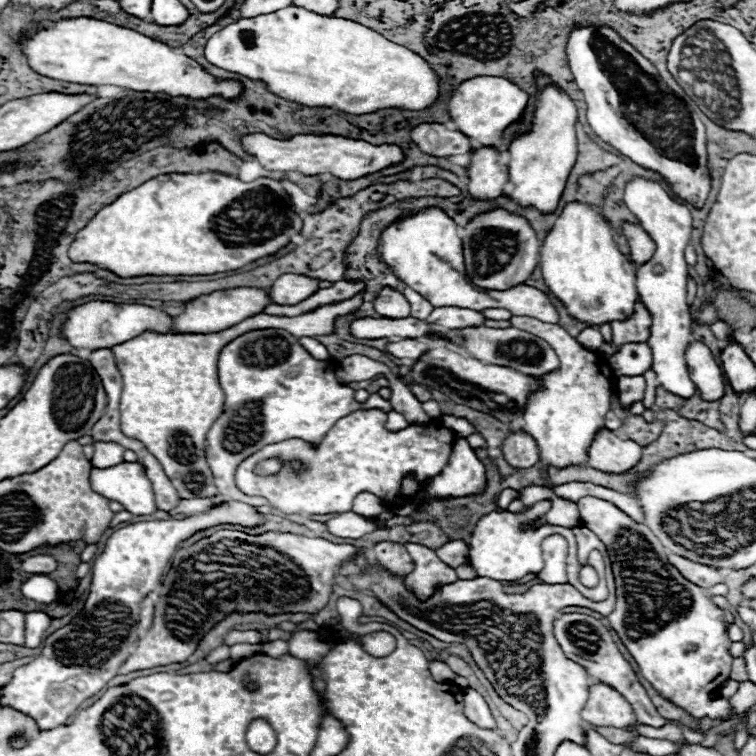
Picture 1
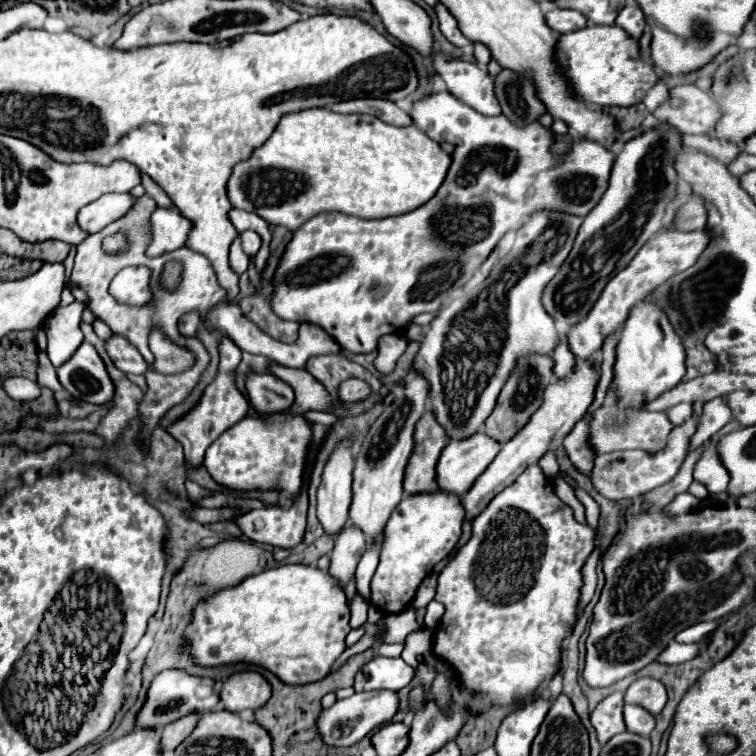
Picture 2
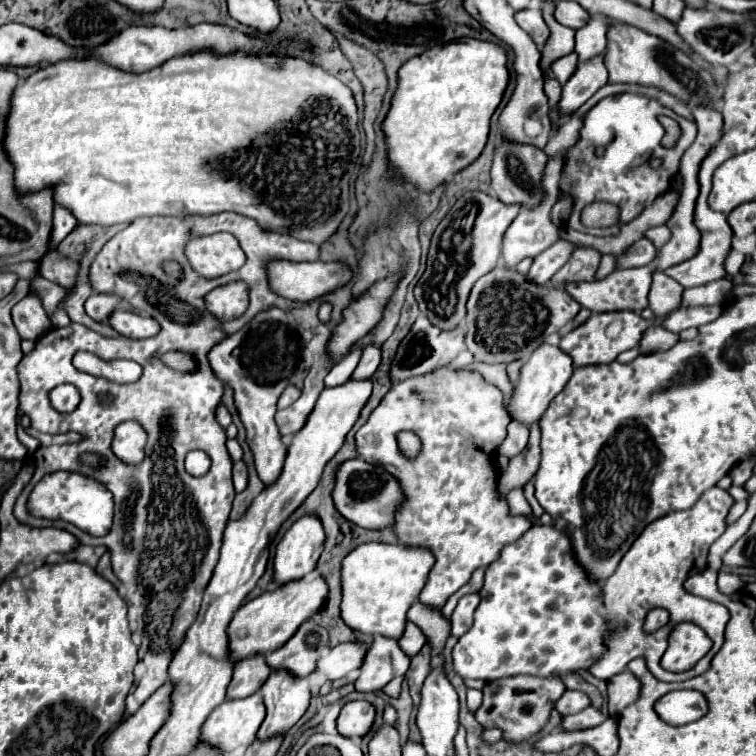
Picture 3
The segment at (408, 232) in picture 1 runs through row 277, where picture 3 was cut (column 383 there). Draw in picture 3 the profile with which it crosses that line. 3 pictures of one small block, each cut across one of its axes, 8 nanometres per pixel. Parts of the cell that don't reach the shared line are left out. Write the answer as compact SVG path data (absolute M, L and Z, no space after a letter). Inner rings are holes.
M442 366L434 372L412 376L394 384L376 410L370 414L368 422L356 432L356 448L362 460L370 464L384 466L390 474L402 480L402 490L406 492L406 504L398 510L394 530L398 540L406 546L426 546L434 552L436 564L430 570L420 602L442 608L446 600L462 588L476 568L486 568L498 558L504 544L510 544L526 532L532 522L526 516L510 516L506 500L498 494L498 470L494 466L498 446L506 438L506 426L510 416L502 406L502 392L486 382L476 370L464 370L454 366ZM414 432L418 434L422 448L416 458L408 458L398 448L398 434Z

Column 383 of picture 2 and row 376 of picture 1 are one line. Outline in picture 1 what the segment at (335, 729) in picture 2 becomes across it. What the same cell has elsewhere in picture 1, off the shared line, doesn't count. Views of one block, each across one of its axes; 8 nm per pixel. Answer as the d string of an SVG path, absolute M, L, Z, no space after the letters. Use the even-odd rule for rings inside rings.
M692 342L686 350L686 364L690 370L692 382L696 382L696 388L706 402L720 400L724 396L726 378L722 368L716 364L710 348L702 342Z

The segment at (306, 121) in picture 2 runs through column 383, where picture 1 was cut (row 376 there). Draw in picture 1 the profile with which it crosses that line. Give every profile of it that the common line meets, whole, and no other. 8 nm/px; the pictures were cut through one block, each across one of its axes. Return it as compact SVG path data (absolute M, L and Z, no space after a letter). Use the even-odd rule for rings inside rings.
M364 292L356 296L318 306L316 310L298 316L270 316L258 314L234 324L232 328L212 334L180 334L180 332L144 332L128 342L112 348L116 354L116 366L122 376L122 402L120 402L120 426L128 438L140 440L160 462L180 498L210 498L216 496L214 476L204 458L204 440L214 420L222 414L224 392L218 384L218 354L234 338L250 330L282 328L292 336L324 336L334 332L338 316L360 310ZM202 440L202 446L200 446Z

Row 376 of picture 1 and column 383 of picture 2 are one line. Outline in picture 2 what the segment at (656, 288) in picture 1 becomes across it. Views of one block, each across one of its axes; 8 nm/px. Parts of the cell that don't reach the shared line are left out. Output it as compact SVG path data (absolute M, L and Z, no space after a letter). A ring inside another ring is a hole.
M374 658L366 664L356 676L356 688L374 688L374 690L392 690L400 692L406 688L416 676L416 670L408 666L402 658Z

